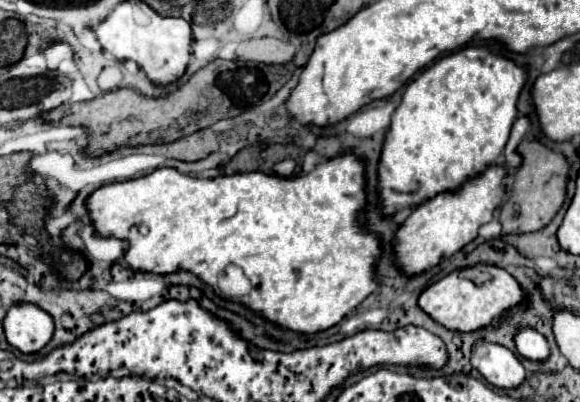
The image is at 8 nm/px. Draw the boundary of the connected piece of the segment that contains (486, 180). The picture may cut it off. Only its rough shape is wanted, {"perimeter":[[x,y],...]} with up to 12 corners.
{"perimeter":[[521,115],[501,165],[423,201],[397,231],[407,275],[435,267],[493,221],[517,145]]}

